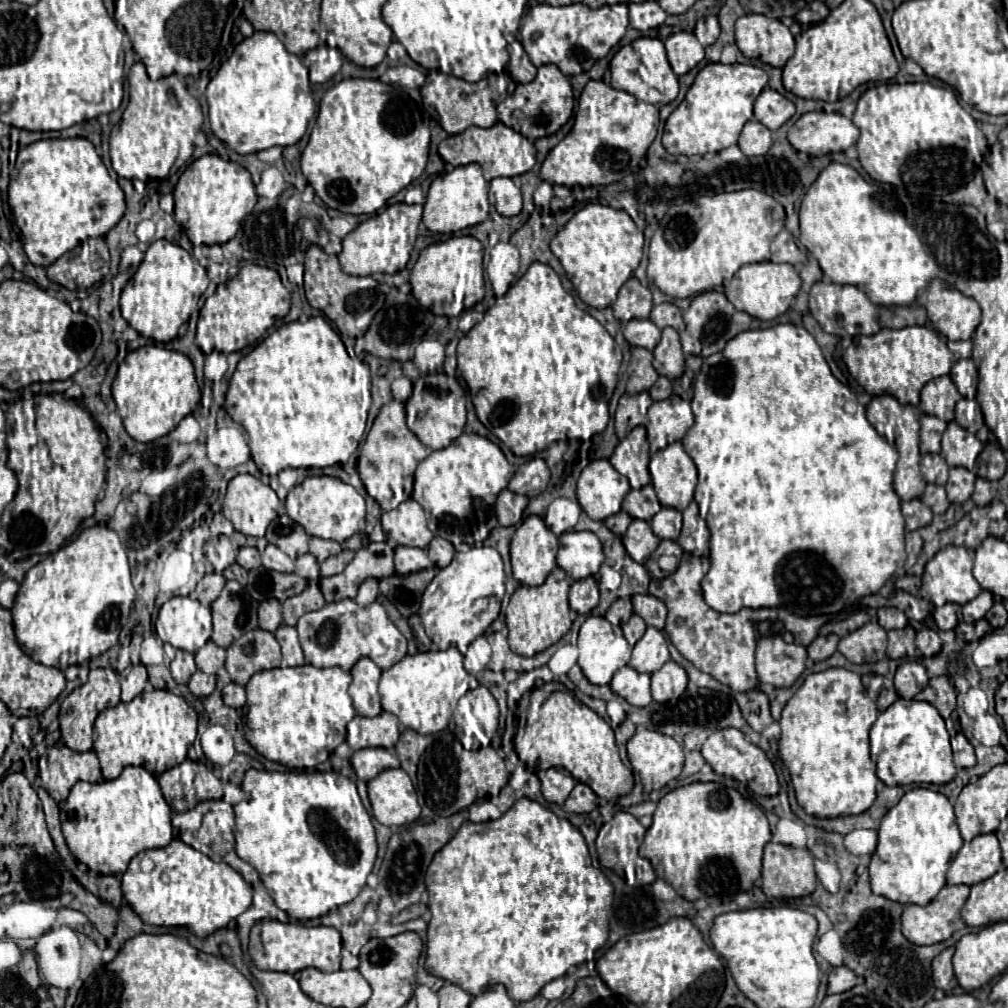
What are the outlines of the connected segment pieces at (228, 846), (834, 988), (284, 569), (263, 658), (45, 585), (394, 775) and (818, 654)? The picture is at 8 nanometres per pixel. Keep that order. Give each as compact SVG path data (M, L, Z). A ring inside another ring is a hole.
M209 799L199 803L195 809L185 811L185 813L175 813L173 815L173 837L191 845L193 849L205 853L207 857L211 857L213 861L223 861L227 865L231 865L235 871L239 871L243 875L243 879L249 885L257 885L259 883L259 875L257 871L245 863L243 859L237 857L235 853L235 817L233 817L233 807L229 803L225 803L223 799Z
M841 965L841 967L835 967L831 973L829 973L829 987L827 991L829 993L843 993L843 991L849 991L851 987L855 987L855 981L857 981L857 975Z
M267 545L267 549L263 551L263 567L281 571L281 573L291 573L295 567L295 561L289 555L285 555L279 547Z
M255 629L243 633L231 647L227 647L225 669L233 683L247 685L247 681L265 669L281 665L281 649L273 633Z
M95 525L83 529L81 535L63 545L57 553L39 561L31 567L19 587L15 605L11 607L15 635L21 649L35 659L37 663L59 667L64 671L70 665L81 664L87 659L93 659L113 647L119 639L121 623L129 617L131 605L135 599L135 589L131 585L131 571L127 553L117 539L115 531L105 525Z
M387 769L367 783L373 817L391 827L413 823L421 807L417 803L415 787L403 769Z
M827 635L827 637L817 637L809 647L809 657L813 661L823 661L827 657L831 657L835 651L837 651L837 643L839 643L839 637L837 635Z

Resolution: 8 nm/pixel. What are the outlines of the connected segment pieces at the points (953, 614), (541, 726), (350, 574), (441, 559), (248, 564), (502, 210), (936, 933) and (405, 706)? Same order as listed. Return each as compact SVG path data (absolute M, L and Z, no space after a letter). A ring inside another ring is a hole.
M945 603L943 607L937 607L933 613L933 619L939 629L955 629L960 622L957 613L961 613L962 606L956 603Z
M547 683L521 699L516 711L516 720L515 750L519 759L526 766L537 768L539 764L542 770L551 767L567 769L579 783L587 783L603 799L615 799L615 797L623 797L623 795L631 793L633 773L623 765L621 757L619 757L619 749L615 745L615 734L611 725L605 719L601 719L595 711L591 711L587 705L583 705L571 693L553 691L553 683Z
M387 541L369 543L367 547L359 549L343 573L321 579L321 591L325 595L325 601L331 603L341 599L353 599L365 579L383 579L393 575L393 553L393 545Z
M433 537L433 541L429 543L427 551L429 551L429 559L431 559L439 569L447 567L447 563L451 563L451 559L453 559L453 555L455 555L453 545L451 545L447 539L443 539L443 537Z
M243 547L241 551L239 551L239 555L237 555L237 563L241 565L241 567L245 567L245 569L255 569L255 567L259 567L261 565L261 555L259 555L259 551L257 551L257 547Z
M497 177L489 183L489 200L499 215L513 217L521 211L521 189L513 178Z
M945 885L925 907L907 905L903 911L903 935L915 945L933 945L949 939L959 927L959 911L967 897L967 885Z
M449 647L445 651L427 651L407 655L391 669L385 669L379 679L379 695L383 711L399 717L403 727L421 735L443 731L455 711L457 701L473 687L473 675L463 669L463 655Z

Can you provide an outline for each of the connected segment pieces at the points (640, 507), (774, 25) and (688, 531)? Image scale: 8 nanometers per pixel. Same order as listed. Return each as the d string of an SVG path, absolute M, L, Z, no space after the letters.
M652 484L642 487L639 491L633 489L623 501L623 511L627 511L633 519L643 521L651 521L653 515L661 508Z
M743 15L735 23L735 45L745 57L783 67L795 51L795 39L787 25L765 15Z
M691 501L689 507L683 511L683 529L677 543L683 547L683 551L691 555L709 555L709 529L705 521L699 517L699 507L695 501Z

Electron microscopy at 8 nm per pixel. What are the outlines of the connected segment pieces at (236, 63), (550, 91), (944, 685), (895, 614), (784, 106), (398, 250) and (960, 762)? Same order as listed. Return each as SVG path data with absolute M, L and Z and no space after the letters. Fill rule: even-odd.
M255 31L233 49L231 57L209 81L205 97L213 135L239 155L259 153L275 145L295 145L317 111L307 67L269 31Z
M555 65L539 67L537 77L531 83L517 85L513 95L509 95L503 103L497 105L499 121L503 121L507 127L513 127L531 141L553 135L561 125L567 123L571 113L573 113L571 83L569 77L565 77Z
M947 676L933 677L929 679L929 685L935 691L935 699L931 701L931 705L941 713L943 719L950 717L956 708L957 693L951 681Z
M879 607L877 619L879 619L879 625L887 631L889 629L903 629L907 625L907 617L903 615L903 611L899 611L895 607Z
M765 87L761 95L755 99L755 111L753 119L769 127L771 131L777 131L785 121L789 121L795 113L795 105L783 97L781 93Z
M393 203L357 225L343 237L343 251L339 253L341 269L349 275L373 275L373 273L397 273L407 267L409 255L417 239L417 227L421 223L423 205Z
M961 732L957 733L951 737L950 743L953 751L953 761L957 765L957 769L975 765L975 751L973 751L973 745L965 739L965 735Z

